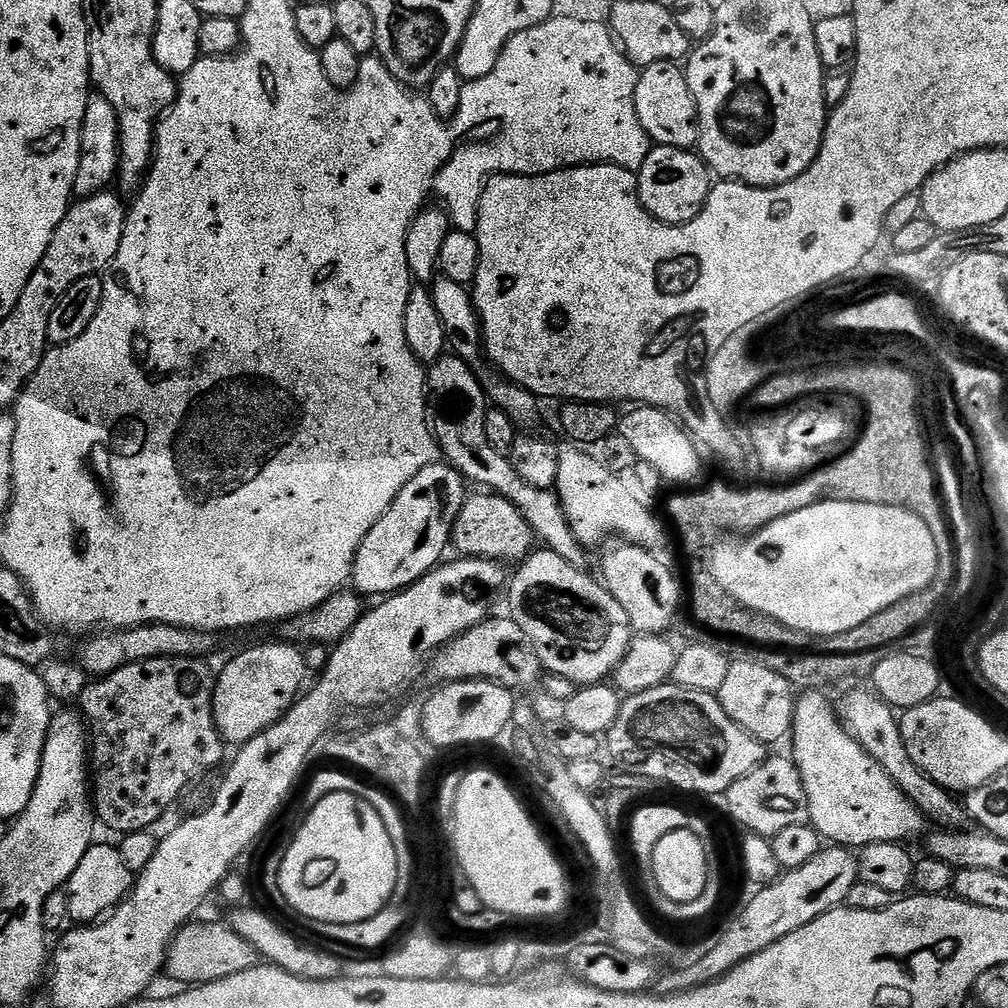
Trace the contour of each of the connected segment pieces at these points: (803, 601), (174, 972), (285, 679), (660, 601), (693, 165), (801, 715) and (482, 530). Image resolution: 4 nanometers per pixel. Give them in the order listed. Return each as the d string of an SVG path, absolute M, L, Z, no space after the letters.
M858 501L822 502L814 506L806 506L806 510L798 510L797 516L788 516L788 520L780 520L780 524L772 524L768 532L757 531L747 538L732 534L721 540L724 541L712 552L712 565L710 565L716 587L727 592L741 608L749 608L751 612L760 612L763 616L769 616L771 620L777 620L782 626L792 628L795 632L803 632L809 638L815 638L815 636L825 638L853 630L854 627L866 622L868 618L873 618L874 614L879 614L887 607L894 606L898 601L918 594L932 581L935 567L938 565L934 537L930 534L930 530L926 530L926 522L922 522L922 518L898 506L872 505Z
M189 922L176 933L172 944L168 947L166 976L172 980L181 980L181 985L195 986L218 982L222 978L230 978L230 974L242 974L242 970L257 967L258 957L254 946L243 940L231 923L196 924Z
M279 643L256 644L238 653L224 669L219 669L212 709L216 728L229 745L250 742L274 726L296 703L305 687L303 651L295 643Z
M627 542L617 543L617 548L612 548L604 556L604 561L600 564L599 575L602 583L607 588L614 602L626 610L626 618L630 622L633 633L641 636L664 636L676 620L676 615L680 612L680 584L676 581L676 576L656 557L655 551L647 548L640 548L636 544Z
M656 146L649 151L638 173L640 201L655 220L664 224L685 224L704 209L714 187L714 176L695 151L687 148Z
M809 691L797 699L796 706L792 709L791 744L790 756L796 762L802 786L806 790L808 819L829 845L859 850L868 844L898 844L925 835L924 813L918 806L914 806L914 802L910 802L910 798L906 798L906 794L902 794L902 790L898 790L898 786L894 786L890 774L886 774L886 770L882 770L882 766L878 766L878 762L874 762L874 758L870 758L870 754L862 750L860 743L845 730L837 718L833 701L828 701L819 691Z
M480 490L477 493L477 496L469 495L458 510L456 521L452 527L451 547L457 548L460 551L457 553L461 557L474 560L523 561L534 548L530 522L526 522L526 518L522 518L518 506L514 506L506 498L487 490Z

